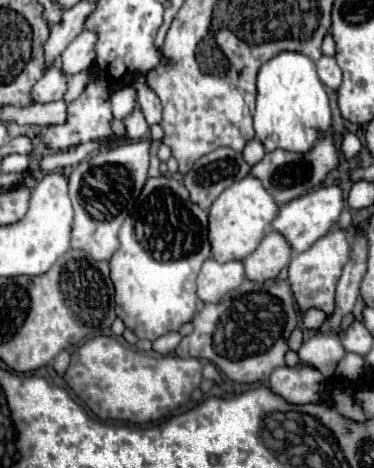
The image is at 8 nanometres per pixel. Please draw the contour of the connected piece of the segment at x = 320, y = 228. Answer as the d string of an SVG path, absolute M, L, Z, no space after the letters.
M322 187L318 191L306 193L294 201L282 205L278 215L272 221L272 229L278 231L290 243L292 251L300 253L300 251L306 251L316 239L320 239L322 235L326 235L330 231L330 227L336 223L340 211L342 211L342 191L338 187Z

